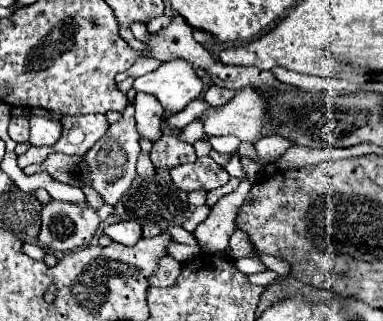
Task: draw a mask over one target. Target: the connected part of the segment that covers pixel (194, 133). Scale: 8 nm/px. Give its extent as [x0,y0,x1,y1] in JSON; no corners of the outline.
[181,120,207,144]

